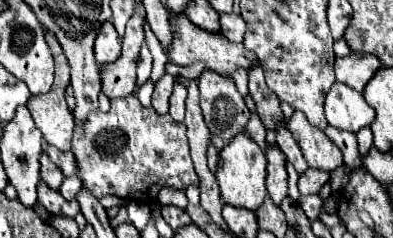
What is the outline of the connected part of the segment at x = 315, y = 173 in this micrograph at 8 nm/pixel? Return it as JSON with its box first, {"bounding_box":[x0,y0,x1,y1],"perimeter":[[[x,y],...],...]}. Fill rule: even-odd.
{"bounding_box":[299,169,329,195],"perimeter":[[[307,169],[307,173],[303,173],[299,177],[299,193],[301,195],[313,195],[319,193],[321,187],[329,181],[329,173],[327,171],[319,171],[319,169]]]}

